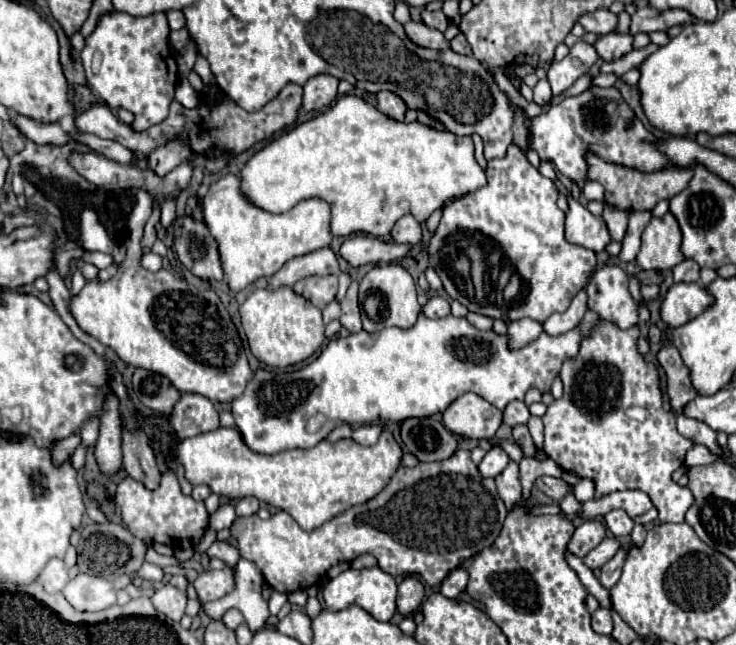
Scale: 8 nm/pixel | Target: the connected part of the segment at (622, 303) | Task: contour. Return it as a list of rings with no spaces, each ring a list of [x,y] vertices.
[[[605,265],[591,275],[585,287],[589,309],[595,311],[599,319],[613,321],[621,329],[629,329],[637,323],[637,303],[633,301],[627,283],[629,275],[619,265]]]

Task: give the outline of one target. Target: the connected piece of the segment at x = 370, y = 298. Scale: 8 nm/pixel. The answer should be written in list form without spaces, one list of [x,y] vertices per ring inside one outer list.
[[[399,263],[375,265],[371,271],[365,273],[359,287],[359,307],[361,307],[361,319],[363,319],[365,331],[379,331],[391,325],[409,329],[413,327],[413,323],[417,321],[417,315],[421,313],[421,305],[417,303],[415,281],[409,275],[409,271]]]

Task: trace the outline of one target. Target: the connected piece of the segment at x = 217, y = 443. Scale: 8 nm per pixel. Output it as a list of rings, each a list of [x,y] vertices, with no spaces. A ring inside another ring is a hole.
[[[219,427],[203,435],[175,439],[167,461],[183,465],[185,479],[193,487],[209,485],[211,493],[227,499],[257,497],[259,501],[287,511],[301,529],[311,531],[383,491],[401,465],[401,455],[403,451],[389,431],[383,431],[379,443],[373,447],[363,447],[353,439],[341,439],[337,443],[325,439],[313,449],[259,455],[243,443],[237,427]]]

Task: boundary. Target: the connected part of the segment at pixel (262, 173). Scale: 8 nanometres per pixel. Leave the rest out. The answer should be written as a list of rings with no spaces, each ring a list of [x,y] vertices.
[[[345,95],[341,99],[337,99],[337,103],[333,107],[329,107],[325,113],[319,113],[317,117],[305,121],[305,123],[299,123],[295,125],[293,129],[289,129],[287,133],[283,133],[281,137],[269,141],[261,151],[257,151],[243,167],[241,167],[241,191],[245,195],[245,199],[263,209],[263,211],[269,211],[269,213],[287,213],[291,207],[295,207],[299,201],[303,199],[323,199],[329,203],[331,207],[331,233],[333,235],[339,235],[339,237],[349,237],[351,233],[367,233],[367,235],[375,235],[375,237],[383,237],[391,231],[391,227],[397,223],[397,219],[401,219],[403,215],[407,213],[413,213],[415,219],[419,223],[423,223],[435,209],[443,207],[445,201],[449,199],[455,199],[455,197],[461,197],[469,191],[477,191],[479,187],[483,187],[487,183],[485,179],[485,171],[477,165],[475,161],[475,155],[473,155],[473,141],[471,137],[457,137],[449,131],[435,131],[431,127],[425,127],[417,121],[413,123],[401,123],[401,121],[393,121],[389,119],[387,115],[383,115],[381,111],[377,111],[373,105],[369,105],[367,101],[363,101],[361,97],[355,97],[355,95]]]

